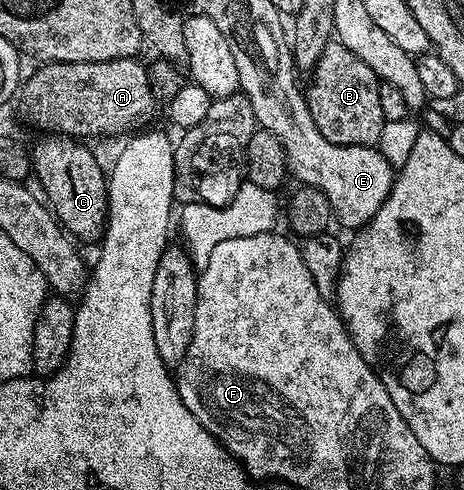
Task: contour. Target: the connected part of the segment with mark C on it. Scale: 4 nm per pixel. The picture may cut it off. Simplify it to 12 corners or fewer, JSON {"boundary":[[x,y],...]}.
{"boundary":[[44,134],[32,172],[60,227],[99,241],[108,178],[79,139]]}

